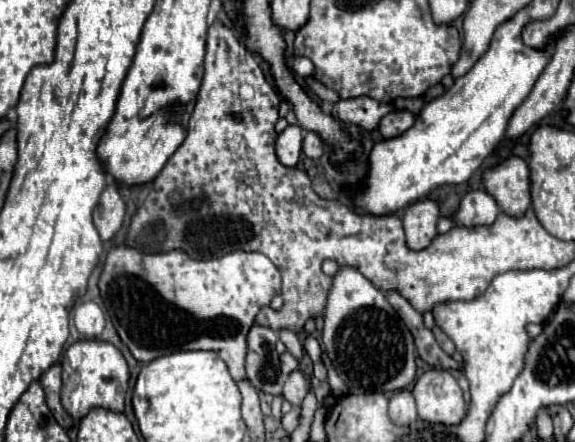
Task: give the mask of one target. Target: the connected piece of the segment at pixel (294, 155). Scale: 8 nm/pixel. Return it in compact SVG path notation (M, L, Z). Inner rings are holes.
M287 125L287 129L277 137L277 159L285 167L297 167L301 157L303 131L295 125Z

